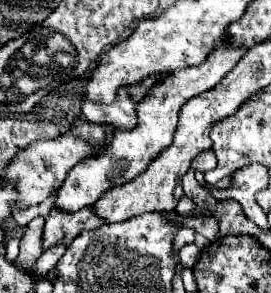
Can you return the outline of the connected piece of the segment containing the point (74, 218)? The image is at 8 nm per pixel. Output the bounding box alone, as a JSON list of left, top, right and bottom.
[43,206,105,248]

